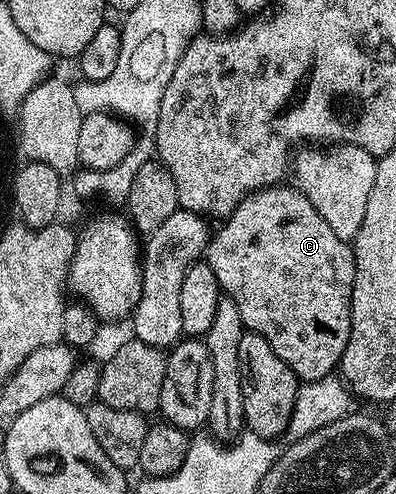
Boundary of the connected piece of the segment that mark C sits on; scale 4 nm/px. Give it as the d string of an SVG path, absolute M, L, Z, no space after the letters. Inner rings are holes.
M281 184L279 186L267 186L265 190L253 190L247 194L234 208L229 218L223 219L220 231L213 233L208 239L206 260L210 268L214 268L214 276L218 276L218 284L221 291L234 304L238 304L238 312L242 315L242 324L245 331L262 336L274 353L296 373L301 383L317 382L329 377L339 367L342 352L346 352L346 344L350 340L350 324L352 323L352 289L354 288L354 272L356 261L352 255L352 246L347 241L334 236L333 229L326 224L326 221L318 214L318 209L307 199L302 191L293 188L291 185Z

